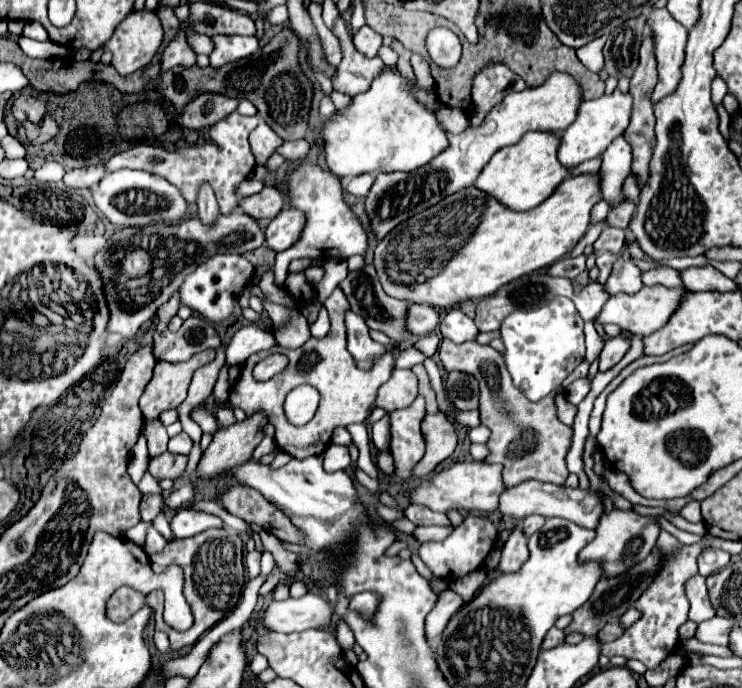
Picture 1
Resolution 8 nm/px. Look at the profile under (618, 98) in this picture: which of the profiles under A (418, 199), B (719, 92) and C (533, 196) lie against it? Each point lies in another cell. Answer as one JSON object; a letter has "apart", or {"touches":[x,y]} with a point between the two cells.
{"A":{"touches":[575,118]},"B":"apart","C":{"touches":[557,154]}}

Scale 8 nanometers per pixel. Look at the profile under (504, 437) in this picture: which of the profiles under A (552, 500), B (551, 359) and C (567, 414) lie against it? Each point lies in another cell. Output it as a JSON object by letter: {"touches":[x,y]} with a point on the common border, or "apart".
{"A":{"touches":[536,480]},"B":{"touches":[519,387]},"C":{"touches":[557,414]}}

